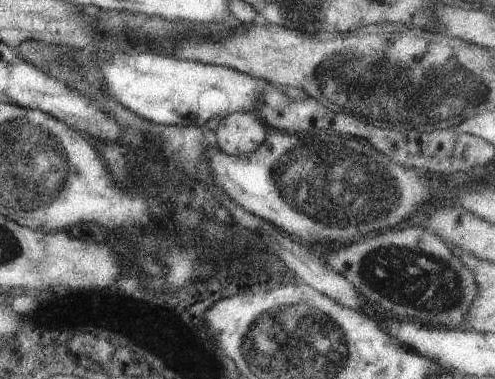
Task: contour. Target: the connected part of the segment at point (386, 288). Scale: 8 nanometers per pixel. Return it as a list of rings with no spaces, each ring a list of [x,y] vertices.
[[[411,227],[411,229],[395,229],[391,228],[389,231],[383,231],[383,233],[373,233],[373,235],[366,235],[360,238],[359,241],[349,243],[345,246],[323,246],[322,244],[319,249],[321,249],[321,257],[327,257],[327,263],[333,267],[333,271],[341,273],[347,278],[349,283],[355,285],[355,289],[359,289],[361,295],[365,295],[371,303],[379,303],[383,309],[391,311],[395,317],[403,317],[403,319],[417,319],[417,322],[421,321],[421,324],[428,323],[429,325],[443,325],[443,327],[457,327],[457,325],[463,325],[464,317],[472,304],[472,301],[477,297],[478,285],[471,270],[458,258],[450,249],[450,247],[445,243],[438,235],[434,233],[427,233],[425,229],[421,227]]]

